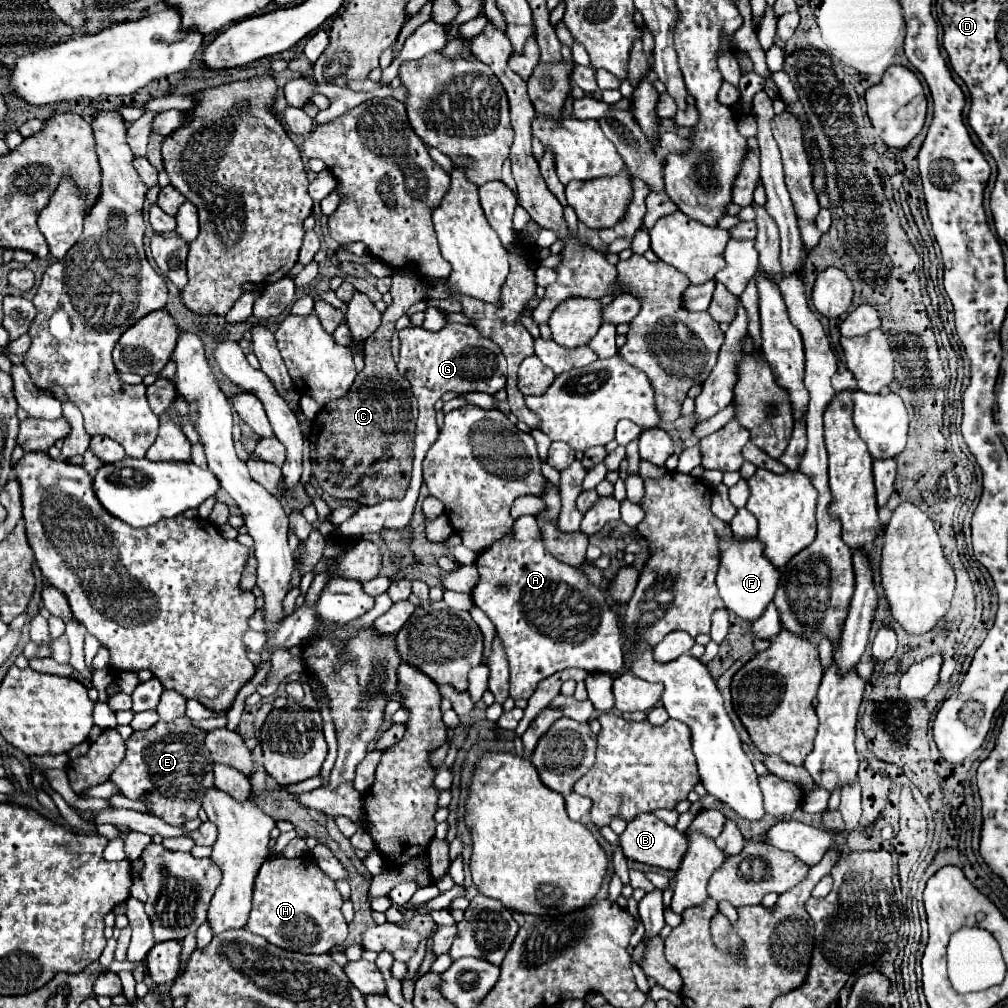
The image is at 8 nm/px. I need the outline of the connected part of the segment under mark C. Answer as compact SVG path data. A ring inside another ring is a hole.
M409 270L393 274L393 284L389 290L393 302L383 314L379 330L365 342L365 368L357 374L349 394L323 406L323 410L313 420L313 476L333 498L355 500L363 506L373 506L385 500L399 500L409 488L415 438L415 396L409 388L409 382L397 372L391 356L391 336L395 332L395 322L413 304L427 296L425 284L419 280L421 278L411 276ZM331 456L343 464L345 472L327 472L327 460Z

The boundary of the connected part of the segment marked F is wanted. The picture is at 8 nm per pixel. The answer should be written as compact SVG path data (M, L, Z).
M735 536L723 538L719 542L719 572L717 572L717 588L725 602L725 606L735 612L739 618L757 620L767 604L773 600L777 584L779 584L779 570L767 560L765 546L757 538L737 540Z

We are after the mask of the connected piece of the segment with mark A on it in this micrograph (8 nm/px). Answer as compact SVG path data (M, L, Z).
M535 516L517 518L513 532L509 532L503 540L495 542L491 548L481 552L481 556L477 558L477 570L479 570L479 582L473 588L471 598L473 604L491 618L491 622L497 628L499 640L503 640L503 648L509 662L513 700L517 698L529 700L541 680L565 668L581 668L593 674L593 672L617 672L623 666L619 624L615 610L607 604L605 592L601 592L595 586L575 586L575 582L571 586L569 566L557 562L545 550L543 534Z

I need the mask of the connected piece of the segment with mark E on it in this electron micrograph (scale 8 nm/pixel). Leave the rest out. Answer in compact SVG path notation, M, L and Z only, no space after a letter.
M179 716L173 722L159 722L149 730L133 732L125 744L127 756L111 774L121 794L141 800L171 826L183 826L183 822L197 818L205 790L213 786L213 760L207 748L203 748L203 730L191 726L187 716Z

